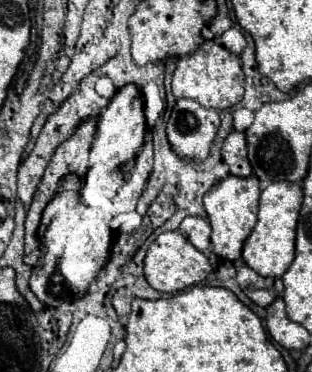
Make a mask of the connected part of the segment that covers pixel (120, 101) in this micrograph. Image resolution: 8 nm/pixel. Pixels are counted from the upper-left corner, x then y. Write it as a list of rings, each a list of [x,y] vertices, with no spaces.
[[[126,84],[118,88],[118,94],[110,100],[110,104],[100,112],[100,124],[98,124],[98,136],[94,140],[94,146],[90,150],[90,166],[98,170],[110,170],[126,160],[132,160],[138,154],[138,148],[146,134],[146,108],[142,90],[138,84]]]

